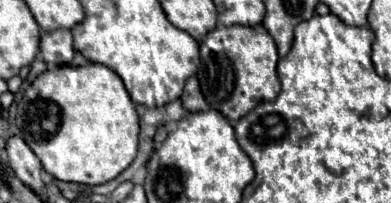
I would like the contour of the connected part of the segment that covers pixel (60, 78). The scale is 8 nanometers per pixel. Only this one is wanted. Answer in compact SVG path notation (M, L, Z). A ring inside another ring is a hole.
M88 64L76 68L58 66L42 72L26 88L16 114L20 136L30 146L30 150L38 156L44 170L52 174L56 180L76 182L86 186L110 182L132 164L138 150L138 122L140 118L136 114L134 102L130 100L124 88L124 82L114 70L102 64Z

